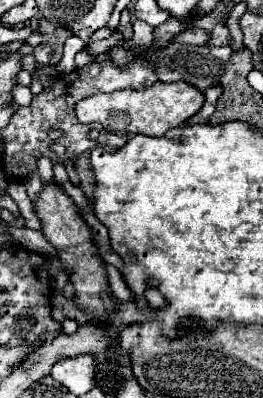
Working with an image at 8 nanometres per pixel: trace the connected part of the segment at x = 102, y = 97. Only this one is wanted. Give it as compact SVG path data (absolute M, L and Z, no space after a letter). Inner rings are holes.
M157 81L149 89L123 89L113 95L99 93L91 99L79 101L79 107L75 109L77 119L81 123L101 123L107 131L115 135L151 135L151 137L161 137L165 131L183 125L187 119L191 119L205 103L203 91L193 87L191 83L185 81L175 81L175 83L163 83Z

